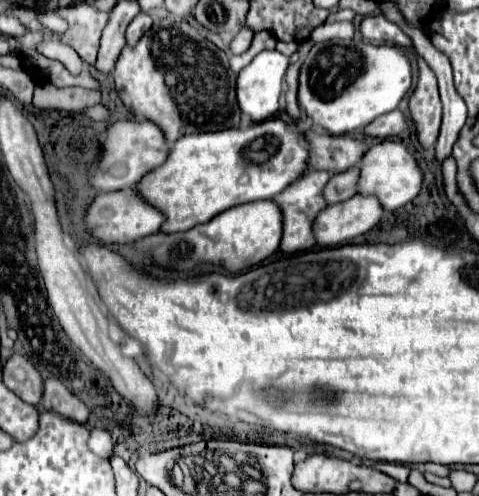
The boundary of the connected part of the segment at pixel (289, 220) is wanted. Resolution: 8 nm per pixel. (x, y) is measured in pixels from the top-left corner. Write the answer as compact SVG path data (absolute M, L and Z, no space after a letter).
M310 169L272 199L282 211L282 239L280 239L282 253L298 253L298 251L306 251L314 247L314 233L310 227L312 227L316 213L326 207L326 201L322 199L322 189L328 183L328 179L330 179L328 173Z

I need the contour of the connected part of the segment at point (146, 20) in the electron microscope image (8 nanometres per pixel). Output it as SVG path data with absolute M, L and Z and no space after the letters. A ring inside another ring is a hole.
M138 13L126 29L126 45L136 45L150 27L152 27L152 17L148 13Z

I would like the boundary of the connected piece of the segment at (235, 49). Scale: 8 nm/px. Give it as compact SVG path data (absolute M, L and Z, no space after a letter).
M244 27L244 29L232 39L232 43L230 43L232 53L234 53L234 55L240 55L240 53L248 51L248 47L250 47L250 43L252 43L252 37L254 37L254 31L248 31L248 27Z

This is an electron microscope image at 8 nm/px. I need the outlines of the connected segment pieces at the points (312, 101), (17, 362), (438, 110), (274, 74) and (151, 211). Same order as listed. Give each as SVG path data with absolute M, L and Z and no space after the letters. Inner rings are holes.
M360 39L326 41L316 43L300 67L298 105L314 125L332 135L346 135L394 111L410 85L410 61L400 47L374 45Z
M14 353L14 357L8 359L8 363L2 369L4 385L14 391L22 401L30 405L38 405L42 399L42 377L34 369L32 363L28 363L20 353Z
M423 58L417 60L419 75L416 89L410 95L408 109L416 125L418 141L424 149L432 149L440 133L442 106L437 79Z
M262 51L254 57L254 61L244 67L238 77L236 77L236 99L238 105L242 109L242 113L246 113L254 123L266 121L270 117L274 117L274 113L280 107L280 95L284 91L284 75L288 69L290 61L286 55L278 53L278 51Z
M124 189L124 191L96 195L86 211L84 223L86 223L86 231L94 239L98 239L102 243L124 245L124 243L132 243L142 237L148 237L152 233L158 233L160 225L164 223L164 215L158 209L144 203L134 189Z

